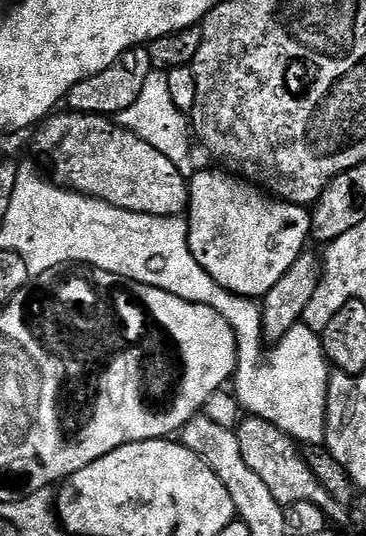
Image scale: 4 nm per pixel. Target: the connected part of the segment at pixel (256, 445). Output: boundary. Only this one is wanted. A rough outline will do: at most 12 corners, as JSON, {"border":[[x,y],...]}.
{"border":[[260,416],[238,421],[241,455],[279,505],[336,507],[300,445]]}

